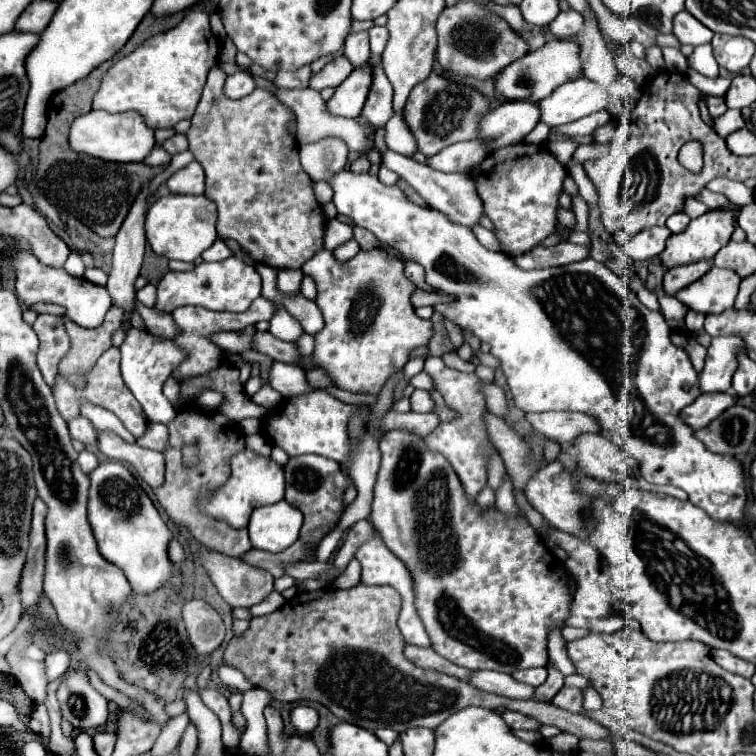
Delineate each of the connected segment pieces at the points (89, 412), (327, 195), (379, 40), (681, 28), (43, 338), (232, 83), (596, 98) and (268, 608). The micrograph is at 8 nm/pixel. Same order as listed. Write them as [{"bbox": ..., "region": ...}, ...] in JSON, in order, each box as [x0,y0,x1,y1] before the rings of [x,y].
[{"bbox":[82,404,136,442],"region":[[[82,404],[82,416],[88,418],[90,422],[94,422],[94,428],[98,432],[114,432],[118,436],[122,436],[126,442],[136,442],[136,438],[124,428],[124,424],[108,410],[92,406],[92,404]]]},{"bbox":[314,182,332,204],"region":[[[314,182],[314,196],[316,196],[316,200],[318,200],[320,204],[330,202],[330,200],[332,200],[332,188],[328,186],[328,182]]]},{"bbox":[368,26,388,56],"region":[[[372,26],[368,30],[368,36],[370,36],[370,50],[372,50],[372,56],[380,56],[386,42],[388,42],[388,30],[386,26]]]},{"bbox":[672,10,714,46],"region":[[[682,10],[674,16],[672,32],[680,40],[680,44],[690,44],[690,46],[708,44],[714,36],[714,32],[708,30],[702,22],[696,22],[696,18],[692,18],[692,14],[688,14],[688,10]]]},{"bbox":[34,314,70,386],"region":[[[40,314],[34,322],[34,332],[40,338],[40,350],[38,350],[38,368],[46,380],[46,384],[52,386],[54,376],[58,374],[58,362],[68,352],[70,340],[64,330],[64,324],[58,316]]]},{"bbox":[224,72,254,100],"region":[[[236,72],[232,76],[226,78],[226,84],[224,84],[224,94],[232,100],[238,100],[238,98],[244,98],[248,96],[252,90],[254,90],[254,80],[250,74],[246,72]]]},{"bbox":[538,78,611,126],"region":[[[586,78],[572,80],[556,88],[548,98],[538,102],[540,122],[562,126],[610,106],[611,84],[596,84]]]},{"bbox":[250,590,286,617],"region":[[[273,590],[261,603],[254,605],[250,609],[250,613],[252,617],[270,614],[281,608],[284,602],[286,602],[284,597],[276,590]]]}]

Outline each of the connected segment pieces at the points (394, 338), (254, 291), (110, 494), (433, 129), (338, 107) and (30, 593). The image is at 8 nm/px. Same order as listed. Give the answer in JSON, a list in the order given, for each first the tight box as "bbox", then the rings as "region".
[{"bbox":[302,248,432,394],"region":[[[322,248],[304,264],[302,272],[316,280],[316,304],[326,322],[314,336],[314,362],[326,368],[338,388],[378,394],[386,378],[408,362],[410,350],[430,342],[432,322],[418,318],[410,304],[416,286],[406,278],[404,264],[400,256],[380,248],[360,250],[348,262],[338,262],[330,250]]]},{"bbox":[156,256,262,312],"region":[[[230,256],[222,262],[202,262],[194,272],[168,272],[158,282],[156,308],[172,312],[176,306],[202,306],[208,310],[244,312],[260,296],[262,280],[254,266],[244,264],[240,258]]]},{"bbox":[88,460,172,594],"region":[[[112,460],[98,464],[90,472],[90,480],[92,486],[88,500],[88,520],[92,522],[100,554],[124,570],[134,592],[150,594],[172,574],[172,562],[166,554],[172,532],[124,464]]]},{"bbox":[404,72,490,156],"region":[[[432,72],[424,82],[416,84],[414,90],[410,92],[410,98],[404,106],[404,120],[416,138],[418,150],[424,156],[434,156],[450,144],[474,140],[476,126],[488,110],[490,110],[490,104],[478,90],[454,84],[444,76],[438,76],[436,72]]]},{"bbox":[326,66,370,118],"region":[[[362,66],[360,70],[354,70],[334,92],[334,96],[326,102],[326,110],[332,116],[344,116],[344,118],[358,118],[362,112],[362,104],[366,102],[368,88],[370,88],[370,66]]]},{"bbox":[20,498,48,607],"region":[[[42,498],[34,502],[32,530],[30,530],[30,548],[28,560],[24,564],[24,574],[20,581],[20,596],[23,607],[35,604],[43,594],[44,566],[46,566],[46,534],[44,534],[44,518],[48,506]]]}]

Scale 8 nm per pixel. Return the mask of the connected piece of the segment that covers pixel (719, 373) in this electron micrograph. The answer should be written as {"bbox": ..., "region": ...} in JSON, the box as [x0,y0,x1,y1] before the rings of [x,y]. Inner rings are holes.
{"bbox":[698,336,744,392],"region":[[[738,336],[712,338],[706,364],[698,372],[698,386],[702,392],[726,392],[730,388],[730,378],[736,370],[734,354],[738,348],[744,348]]]}

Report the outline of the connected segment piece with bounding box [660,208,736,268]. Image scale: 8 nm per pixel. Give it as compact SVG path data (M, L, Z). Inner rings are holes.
M732 208L728 210L712 210L706 212L700 218L690 220L688 228L680 234L672 234L666 242L666 248L660 254L660 260L666 268L672 266L682 266L682 264L692 264L692 262L700 262L700 260L710 260L714 258L714 254L730 240L732 230L734 230L734 216L736 212Z

